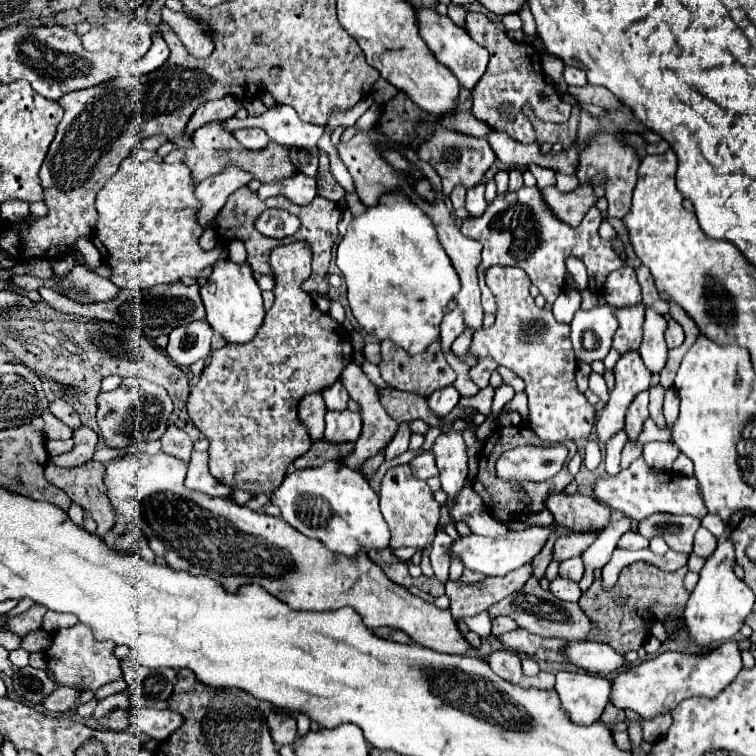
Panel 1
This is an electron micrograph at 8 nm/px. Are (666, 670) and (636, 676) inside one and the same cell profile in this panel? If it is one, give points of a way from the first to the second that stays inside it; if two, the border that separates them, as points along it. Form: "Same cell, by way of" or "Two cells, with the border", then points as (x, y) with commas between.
Same cell, by way of (651, 679)

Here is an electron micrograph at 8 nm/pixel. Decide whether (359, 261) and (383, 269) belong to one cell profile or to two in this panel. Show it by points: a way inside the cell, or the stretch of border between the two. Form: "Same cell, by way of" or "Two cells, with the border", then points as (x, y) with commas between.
Same cell, by way of (372, 261)

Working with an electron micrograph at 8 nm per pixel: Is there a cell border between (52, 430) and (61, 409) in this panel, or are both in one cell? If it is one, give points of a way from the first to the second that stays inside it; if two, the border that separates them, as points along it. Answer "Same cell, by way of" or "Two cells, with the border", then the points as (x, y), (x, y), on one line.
Two cells, with the border (48, 410), (53, 415), (55, 415), (57, 419), (60, 419), (63, 423), (65, 423), (65, 425), (68, 425), (73, 430)

